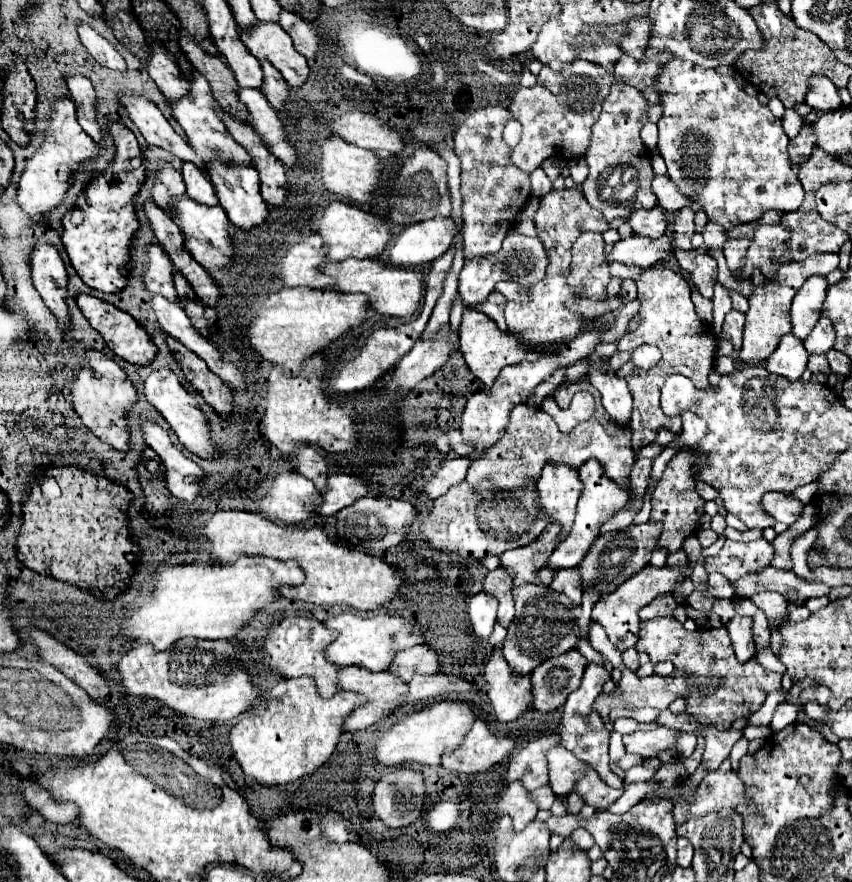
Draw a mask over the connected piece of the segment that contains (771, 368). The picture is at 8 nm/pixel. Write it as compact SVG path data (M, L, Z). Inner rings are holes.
M786 334L764 366L768 372L780 374L790 382L794 382L794 380L800 380L802 372L806 370L808 356L810 354L806 352L802 340L798 340L794 334Z

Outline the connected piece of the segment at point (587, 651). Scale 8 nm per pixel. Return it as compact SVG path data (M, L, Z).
M580 638L576 648L578 648L578 650L580 650L584 656L586 656L586 660L588 660L588 662L596 662L596 664L602 664L602 656L600 656L600 654L598 654L598 652L596 652L596 650L594 650L594 648L592 648L592 646L586 642L586 640L582 640L582 638Z

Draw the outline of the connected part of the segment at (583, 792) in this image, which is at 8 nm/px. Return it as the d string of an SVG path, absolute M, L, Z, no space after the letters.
M588 768L588 774L580 782L576 782L576 788L578 788L578 794L582 796L582 800L596 810L604 810L606 806L616 802L618 794L620 794L620 790L614 790L608 784L604 784L592 768Z

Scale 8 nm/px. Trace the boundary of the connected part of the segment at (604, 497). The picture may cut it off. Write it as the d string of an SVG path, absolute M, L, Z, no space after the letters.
M586 460L586 464L582 464L580 480L584 484L584 490L576 506L576 518L574 518L572 530L568 532L566 540L562 540L562 544L558 544L558 548L552 552L548 560L550 568L576 568L582 562L582 556L586 556L590 544L598 538L600 526L608 518L612 518L612 514L622 510L630 498L630 488L622 488L620 484L614 484L606 476L606 472L602 472L602 464L598 464L598 460Z

